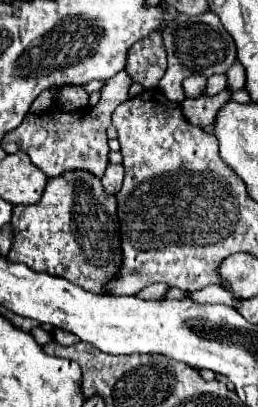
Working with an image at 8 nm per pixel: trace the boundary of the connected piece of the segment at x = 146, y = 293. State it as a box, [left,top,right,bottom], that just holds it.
[136,282,170,300]

